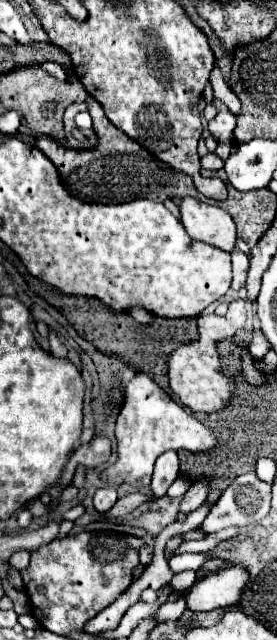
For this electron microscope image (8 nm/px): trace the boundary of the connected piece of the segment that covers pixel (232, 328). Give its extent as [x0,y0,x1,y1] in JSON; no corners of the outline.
[170,300,246,412]

